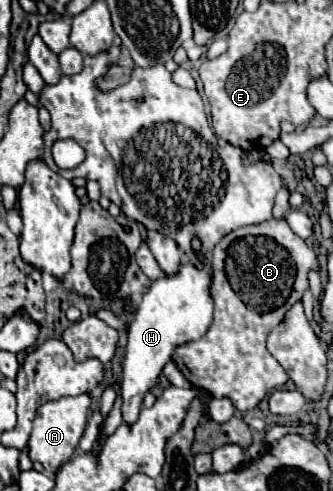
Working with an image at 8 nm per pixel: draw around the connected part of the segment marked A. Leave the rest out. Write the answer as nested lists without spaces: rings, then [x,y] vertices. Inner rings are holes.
[[[77,395],[77,397],[63,397],[57,401],[47,401],[37,409],[37,415],[33,419],[33,431],[29,439],[29,455],[33,461],[39,461],[49,475],[55,475],[57,469],[67,463],[75,447],[85,431],[87,417],[91,411],[91,395]]]

